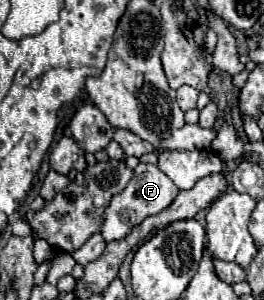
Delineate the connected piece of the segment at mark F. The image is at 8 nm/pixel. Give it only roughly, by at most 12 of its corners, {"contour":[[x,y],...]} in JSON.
{"contour":[[140,162],[110,200],[100,234],[122,240],[178,194],[158,166]]}

